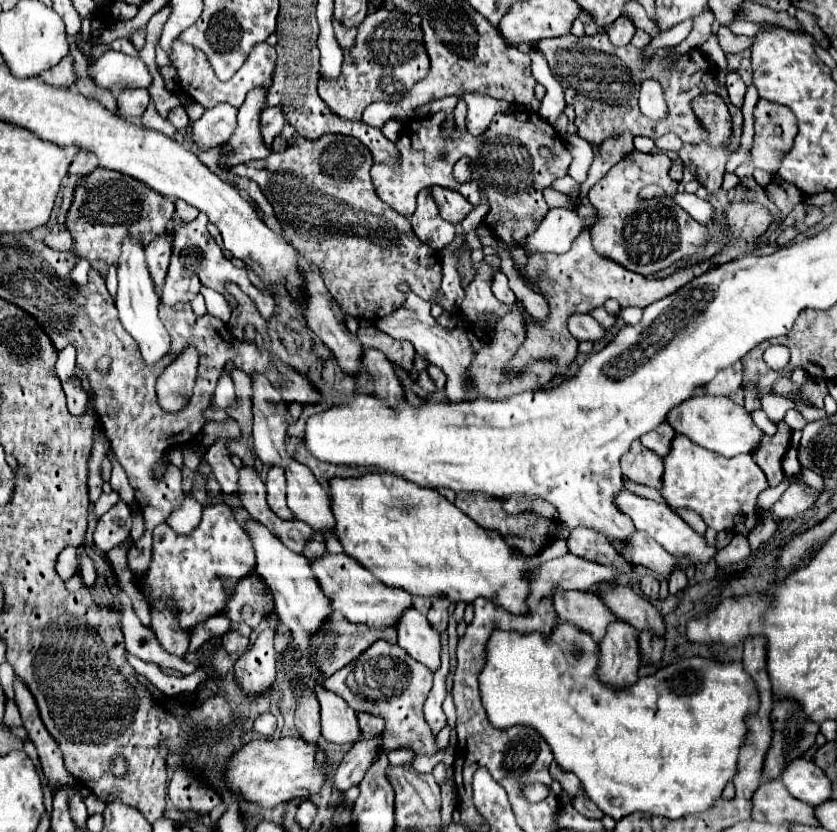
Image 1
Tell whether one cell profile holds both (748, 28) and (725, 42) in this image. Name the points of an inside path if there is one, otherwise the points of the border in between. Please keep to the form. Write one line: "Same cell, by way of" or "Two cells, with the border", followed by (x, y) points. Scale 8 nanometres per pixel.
Two cells, with the border (726, 26), (731, 32), (733, 32), (733, 34), (752, 37)

